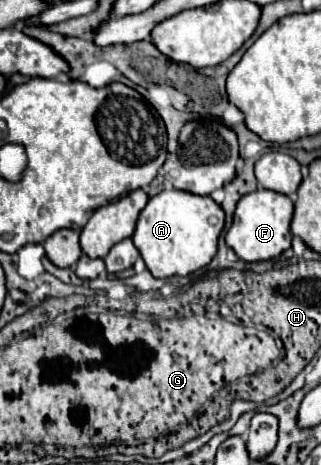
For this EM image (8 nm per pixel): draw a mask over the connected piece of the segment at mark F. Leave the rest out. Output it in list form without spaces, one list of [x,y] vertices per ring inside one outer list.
[[[259,187],[249,195],[243,195],[237,203],[233,223],[225,233],[227,245],[237,253],[243,261],[265,261],[281,255],[291,247],[291,219],[293,219],[293,201],[277,191],[269,191]]]

